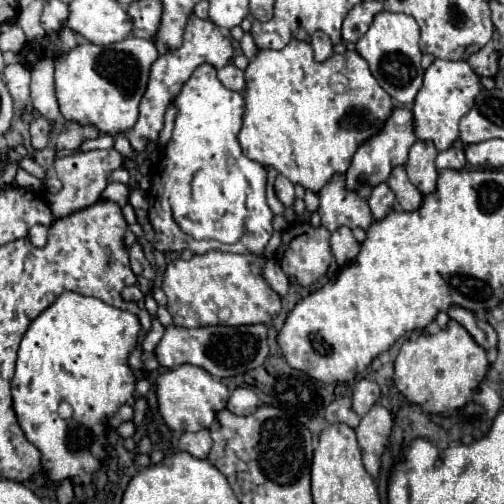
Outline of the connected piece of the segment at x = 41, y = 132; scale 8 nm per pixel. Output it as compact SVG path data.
M36 118L30 122L30 136L32 136L32 148L42 150L48 146L50 136L50 124L44 118Z

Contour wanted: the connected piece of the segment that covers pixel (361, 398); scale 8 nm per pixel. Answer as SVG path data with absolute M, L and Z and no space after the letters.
M358 380L354 386L354 394L352 394L352 408L358 416L364 416L364 412L368 412L368 408L372 408L372 404L376 404L376 400L380 398L380 388L374 380Z

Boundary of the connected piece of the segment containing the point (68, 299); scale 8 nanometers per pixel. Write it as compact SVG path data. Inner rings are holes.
M64 292L56 298L56 302L46 308L32 324L28 326L22 342L18 346L16 372L12 378L12 402L20 428L26 438L40 450L42 468L54 482L62 482L70 478L74 484L88 484L100 468L100 458L106 456L108 432L106 420L122 406L134 404L134 386L136 378L132 370L126 366L128 352L132 352L132 344L136 344L136 336L140 332L140 322L130 312L112 308L98 298L80 296L76 292ZM60 402L68 402L74 408L72 420L62 420L56 410Z

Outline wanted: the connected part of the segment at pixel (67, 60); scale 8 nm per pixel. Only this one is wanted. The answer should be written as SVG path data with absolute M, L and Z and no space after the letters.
M128 36L110 46L84 42L58 56L54 60L54 80L62 116L66 120L76 120L78 124L92 124L100 128L102 134L118 136L130 130L138 120L138 104L156 58L156 46L150 40L136 36Z

